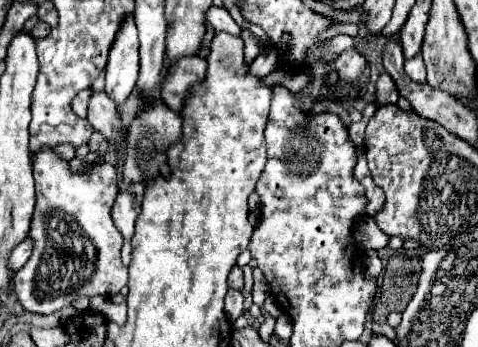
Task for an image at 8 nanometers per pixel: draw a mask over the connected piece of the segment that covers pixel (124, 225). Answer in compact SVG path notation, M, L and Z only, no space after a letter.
M119 193L113 205L113 221L125 241L133 239L133 225L141 213L141 203L131 193Z

